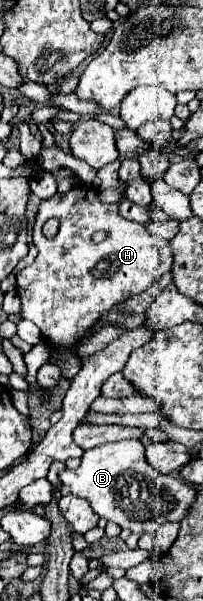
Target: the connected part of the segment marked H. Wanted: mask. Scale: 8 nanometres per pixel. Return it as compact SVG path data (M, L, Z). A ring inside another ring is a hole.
M87 183L75 185L63 195L55 193L53 197L43 199L39 203L35 225L33 225L33 243L37 245L39 255L27 269L21 269L17 273L17 279L19 279L17 293L21 299L21 315L23 319L33 321L41 329L43 337L53 343L59 343L59 341L73 343L73 339L85 335L85 331L89 331L105 311L109 311L119 301L145 291L163 273L169 273L173 265L173 253L167 241L153 237L145 225L125 219L119 213L117 203L103 203L95 187ZM51 217L57 217L61 221L61 227L53 239L47 239L41 233L41 227ZM101 229L105 229L109 235L105 241L95 243L91 235Z

